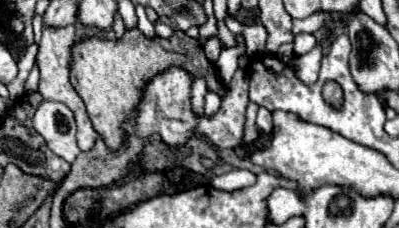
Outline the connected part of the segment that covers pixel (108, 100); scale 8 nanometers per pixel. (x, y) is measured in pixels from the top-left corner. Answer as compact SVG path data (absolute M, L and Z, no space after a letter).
M133 29L125 31L123 39L119 41L87 39L73 47L71 83L81 95L91 123L105 141L107 149L119 151L125 145L129 135L121 125L135 115L135 109L143 97L145 83L171 67L181 67L191 77L203 77L207 81L207 91L217 93L221 99L225 97L225 85L217 81L217 71L207 61L203 47L197 41L173 41L159 37L147 39L143 33L139 33L139 29Z

